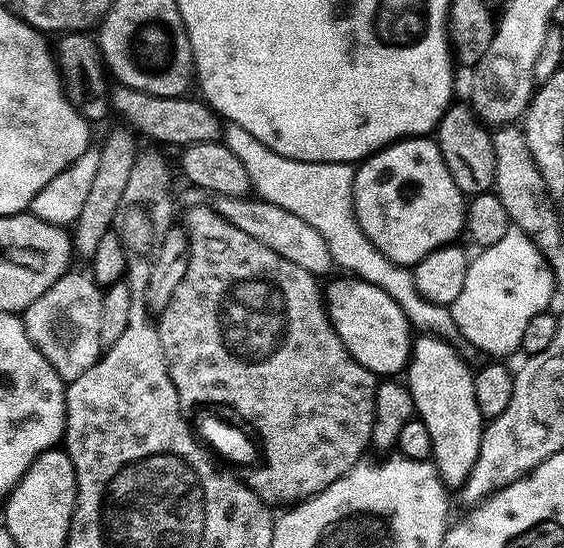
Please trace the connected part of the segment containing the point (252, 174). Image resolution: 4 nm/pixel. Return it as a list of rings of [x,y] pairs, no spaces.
[[[229,123],[223,131],[226,147],[243,161],[247,169],[252,190],[271,205],[278,206],[301,217],[312,229],[319,231],[319,236],[327,243],[333,258],[334,268],[348,273],[352,278],[362,279],[371,285],[379,285],[387,297],[394,299],[403,309],[410,327],[423,335],[435,335],[439,339],[452,340],[457,335],[457,326],[449,307],[440,307],[427,301],[413,287],[410,268],[400,267],[393,260],[383,257],[375,245],[357,224],[357,215],[353,212],[353,172],[352,163],[304,163],[275,154],[263,141],[255,141],[247,129]]]

